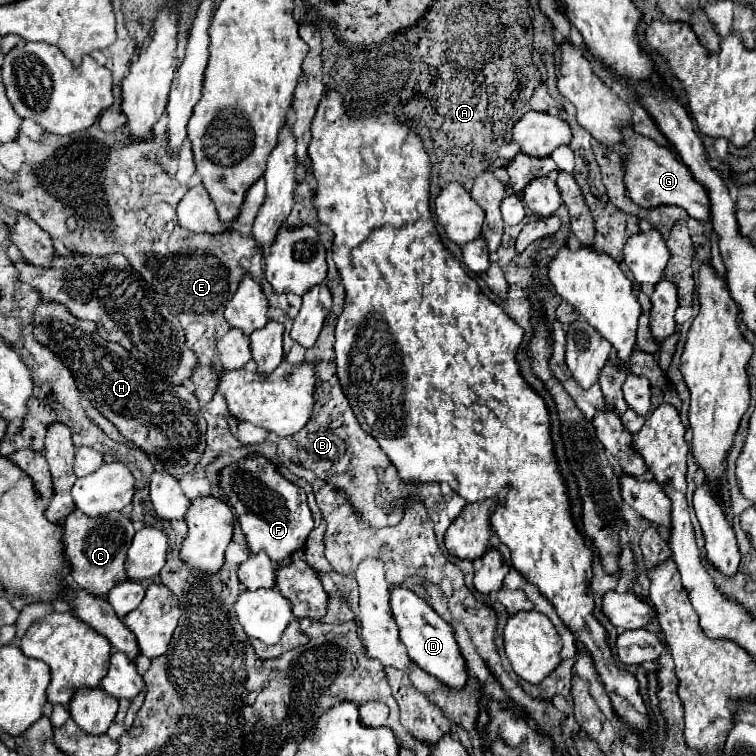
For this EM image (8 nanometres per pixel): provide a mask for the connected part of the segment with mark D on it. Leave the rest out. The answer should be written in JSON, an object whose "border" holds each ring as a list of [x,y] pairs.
{"border":[[[394,587],[390,591],[390,607],[400,631],[400,641],[406,645],[410,659],[444,685],[462,689],[466,685],[466,667],[464,657],[460,655],[460,647],[454,639],[452,627],[422,597],[404,587]]]}

